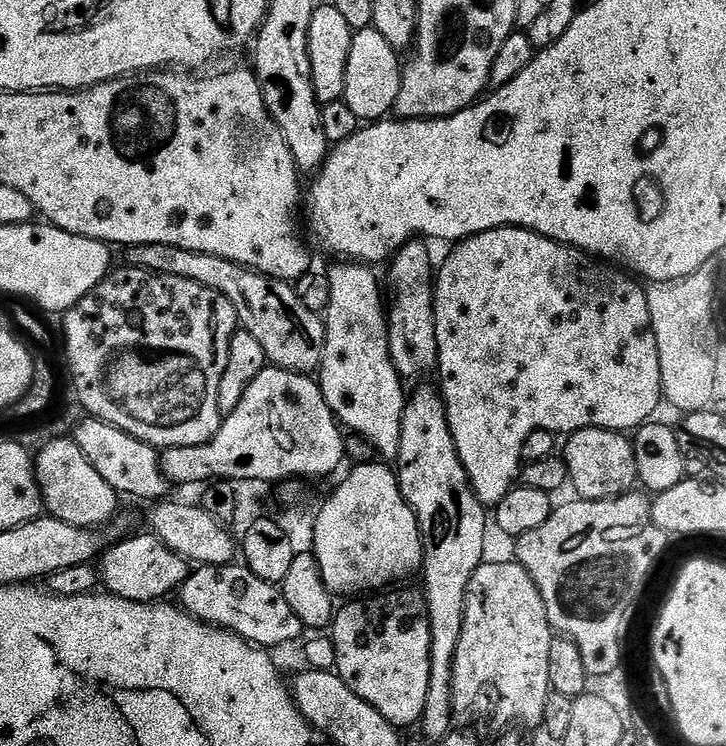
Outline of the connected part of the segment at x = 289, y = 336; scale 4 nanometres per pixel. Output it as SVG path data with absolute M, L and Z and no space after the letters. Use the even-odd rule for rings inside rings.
M138 244L129 252L132 252L127 260L129 265L186 278L225 296L230 306L234 306L239 327L254 334L269 365L291 372L319 373L324 349L324 322L321 313L304 305L303 298L292 289L295 287L289 281L263 276L253 268L218 258L214 254L191 252L169 244Z

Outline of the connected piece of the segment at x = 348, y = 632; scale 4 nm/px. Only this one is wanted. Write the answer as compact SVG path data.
M397 587L384 590L379 594L368 594L363 598L352 598L335 609L330 625L330 635L336 651L335 671L370 706L382 714L397 728L407 729L407 724L421 723L426 706L426 690L430 690L430 622L428 621L428 604L423 595L412 588Z

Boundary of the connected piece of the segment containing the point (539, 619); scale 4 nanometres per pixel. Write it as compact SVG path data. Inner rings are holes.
M515 559L485 562L474 570L466 590L466 614L462 622L462 638L452 659L452 711L457 717L468 716L480 708L484 692L492 692L496 701L492 712L500 720L513 720L532 728L542 725L542 706L550 691L550 642L554 629L548 623L542 594L528 571Z

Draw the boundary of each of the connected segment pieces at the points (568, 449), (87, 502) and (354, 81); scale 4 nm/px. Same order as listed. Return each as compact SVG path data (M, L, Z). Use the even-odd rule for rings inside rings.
M587 428L571 433L562 444L562 459L568 468L570 488L581 500L613 500L637 487L636 459L632 440L625 433L605 428Z
M75 439L52 440L40 448L34 456L36 481L44 499L47 515L70 526L99 529L117 515L118 493L86 462L86 454L78 450Z
M361 28L353 31L350 42L350 58L346 62L346 86L343 100L354 110L361 122L379 122L396 107L400 89L402 60L392 49L390 42L378 34L376 28Z

